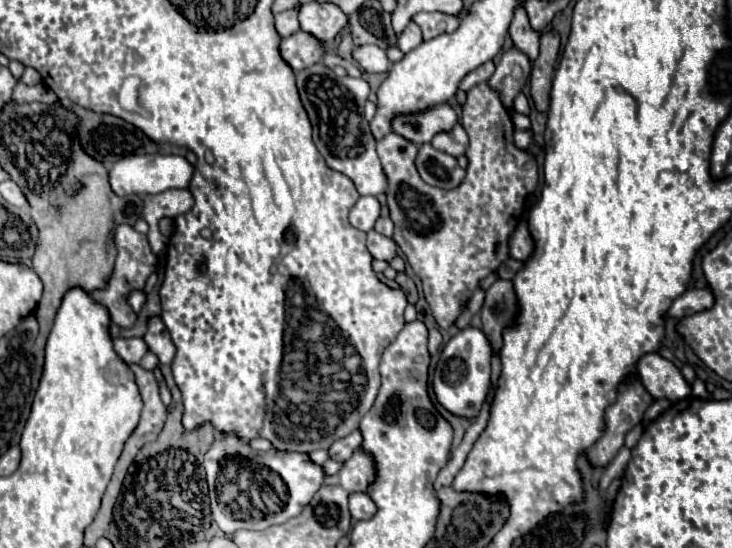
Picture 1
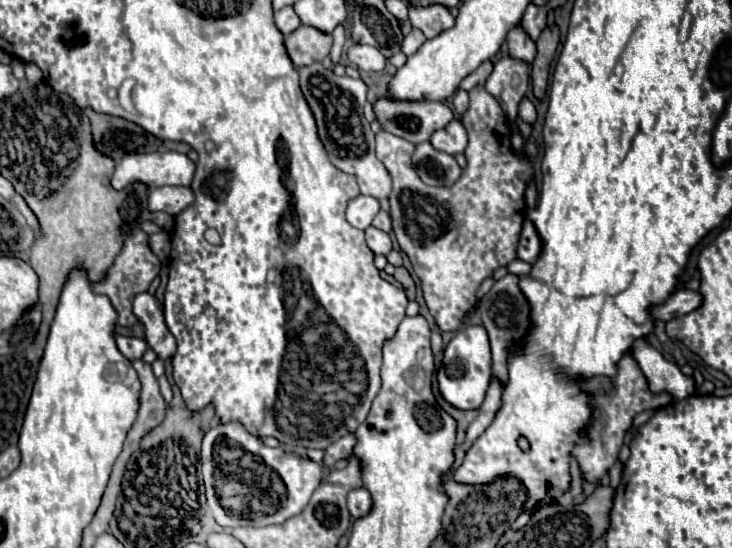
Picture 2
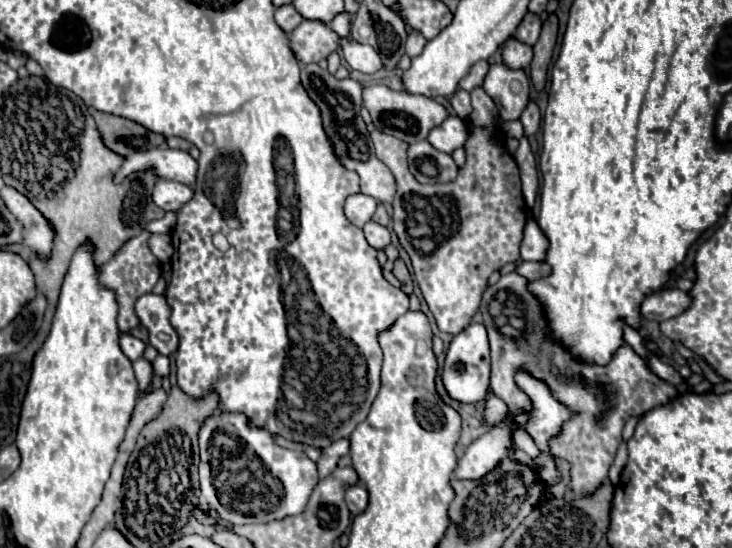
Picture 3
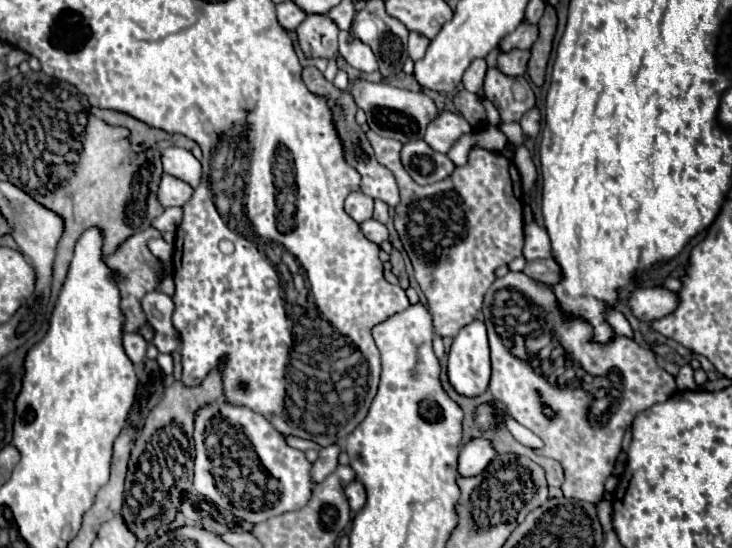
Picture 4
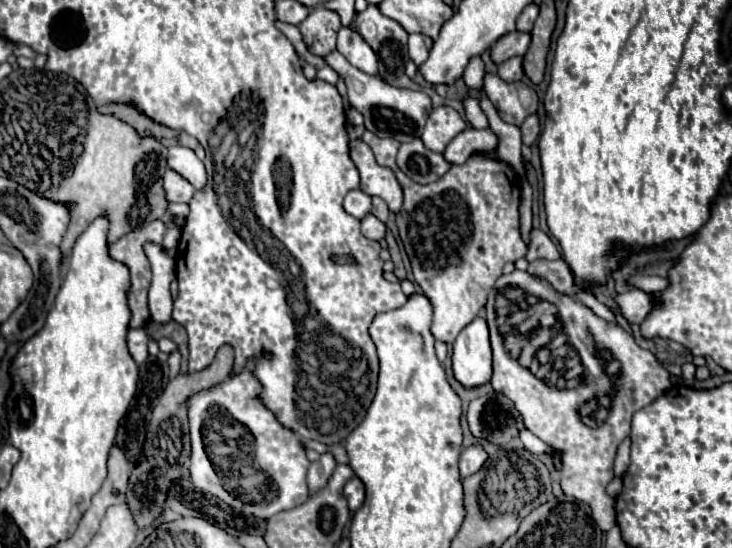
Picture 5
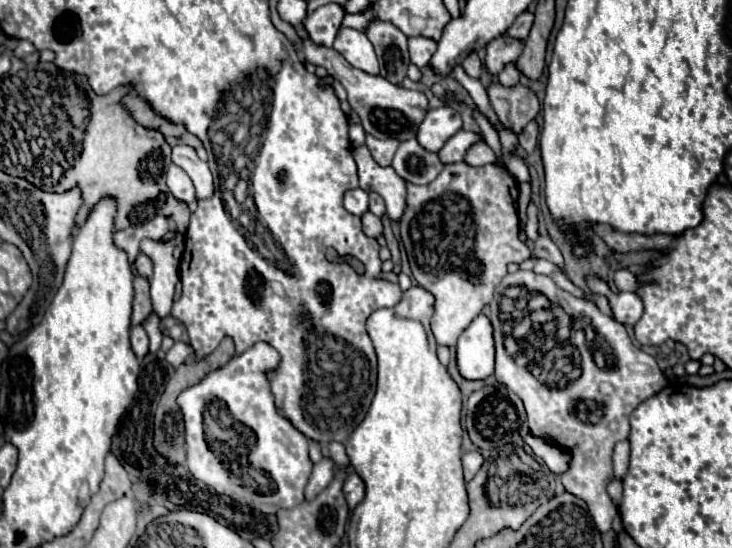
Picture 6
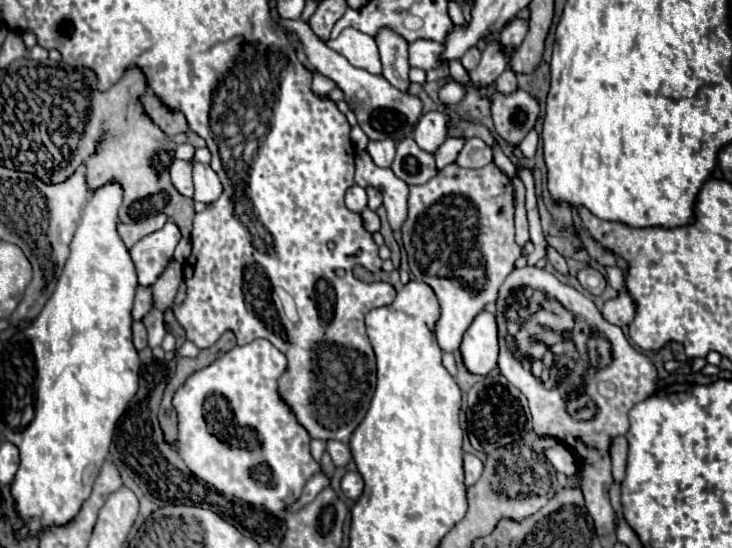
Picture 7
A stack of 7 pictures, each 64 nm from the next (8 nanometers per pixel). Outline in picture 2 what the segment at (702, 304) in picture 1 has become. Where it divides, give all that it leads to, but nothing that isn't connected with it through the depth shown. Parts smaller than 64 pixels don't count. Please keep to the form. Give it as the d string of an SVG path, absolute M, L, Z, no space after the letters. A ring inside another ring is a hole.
M680 288L678 292L674 292L664 304L652 308L652 316L656 320L672 320L672 318L678 318L678 316L686 316L690 314L692 310L700 308L702 306L702 294L700 292L694 292L694 290L686 290L686 288Z

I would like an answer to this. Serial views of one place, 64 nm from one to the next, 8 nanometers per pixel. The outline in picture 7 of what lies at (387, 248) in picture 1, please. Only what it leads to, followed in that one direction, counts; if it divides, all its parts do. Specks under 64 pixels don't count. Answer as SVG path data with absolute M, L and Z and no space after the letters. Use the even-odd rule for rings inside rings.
M364 208L362 220L364 220L364 228L366 228L370 234L374 234L374 232L380 230L380 218L378 218L378 214L372 212L370 208Z

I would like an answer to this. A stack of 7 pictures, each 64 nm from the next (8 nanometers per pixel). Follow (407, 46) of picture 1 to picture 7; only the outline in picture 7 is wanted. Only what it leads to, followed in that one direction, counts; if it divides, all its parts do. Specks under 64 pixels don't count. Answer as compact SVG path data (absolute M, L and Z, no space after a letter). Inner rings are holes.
M414 40L410 42L410 66L422 68L422 70L430 70L434 66L440 64L440 48L444 48L440 42L434 40Z

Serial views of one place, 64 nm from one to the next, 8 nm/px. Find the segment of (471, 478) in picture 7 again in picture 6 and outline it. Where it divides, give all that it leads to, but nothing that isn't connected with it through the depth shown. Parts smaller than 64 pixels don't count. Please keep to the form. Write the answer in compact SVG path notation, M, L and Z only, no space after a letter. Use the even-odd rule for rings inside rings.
M478 450L464 452L464 456L462 456L462 466L464 466L464 476L466 476L466 480L470 480L470 478L480 470L482 462L484 462L484 458L482 458L482 454L480 454Z

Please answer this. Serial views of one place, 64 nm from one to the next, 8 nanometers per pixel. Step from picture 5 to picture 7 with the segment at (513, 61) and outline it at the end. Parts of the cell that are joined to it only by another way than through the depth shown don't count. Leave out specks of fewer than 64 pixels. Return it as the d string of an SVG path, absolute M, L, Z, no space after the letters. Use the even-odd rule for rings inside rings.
M506 68L506 70L498 76L498 80L496 80L496 90L498 90L498 92L504 92L504 94L516 90L516 74L514 74L514 70Z

